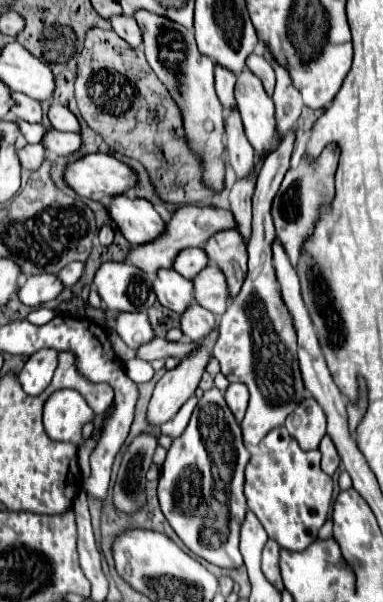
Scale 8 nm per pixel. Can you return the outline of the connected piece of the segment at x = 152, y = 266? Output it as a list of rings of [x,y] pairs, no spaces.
[[[182,206],[180,210],[174,212],[172,220],[168,222],[168,232],[164,232],[164,238],[152,244],[142,244],[140,248],[134,248],[128,254],[128,262],[136,264],[140,270],[148,274],[158,274],[158,270],[174,266],[174,260],[180,250],[190,248],[190,246],[204,246],[210,236],[214,236],[220,230],[230,230],[230,228],[236,228],[236,220],[230,210],[210,208],[210,206]]]

